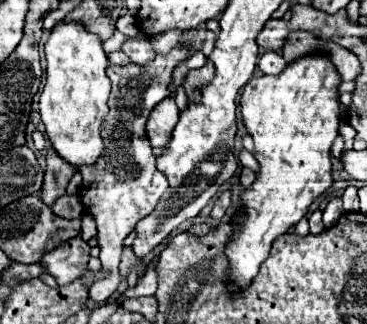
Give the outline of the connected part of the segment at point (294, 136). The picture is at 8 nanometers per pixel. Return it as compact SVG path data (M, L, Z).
M311 53L295 59L293 63L287 63L287 67L279 75L259 75L245 85L241 97L241 115L249 135L255 141L255 159L259 161L259 173L257 181L249 189L245 189L241 197L245 217L235 231L237 235L233 235L233 239L227 243L231 283L235 283L237 287L245 287L257 275L259 265L269 257L271 243L307 213L315 197L331 187L333 177L329 153L339 129L339 85L341 75L337 75L337 69L333 67L333 63L329 63L329 55L321 53Z

